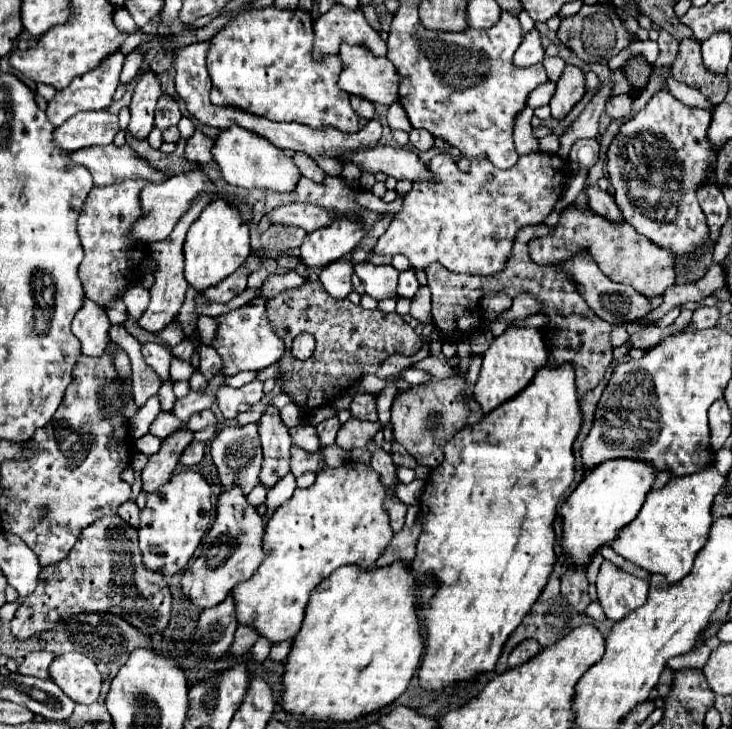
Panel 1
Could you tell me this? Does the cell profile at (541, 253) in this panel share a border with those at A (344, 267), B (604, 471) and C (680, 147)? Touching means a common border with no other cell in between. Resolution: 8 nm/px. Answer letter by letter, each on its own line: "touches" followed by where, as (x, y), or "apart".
A: apart
B: apart
C: touches (651, 241)

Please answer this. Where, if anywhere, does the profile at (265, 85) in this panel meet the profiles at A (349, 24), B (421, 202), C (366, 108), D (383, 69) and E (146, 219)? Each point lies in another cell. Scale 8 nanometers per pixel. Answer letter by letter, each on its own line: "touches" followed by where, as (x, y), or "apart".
A: touches (314, 45)
B: apart
C: touches (352, 107)
D: touches (339, 76)
E: apart

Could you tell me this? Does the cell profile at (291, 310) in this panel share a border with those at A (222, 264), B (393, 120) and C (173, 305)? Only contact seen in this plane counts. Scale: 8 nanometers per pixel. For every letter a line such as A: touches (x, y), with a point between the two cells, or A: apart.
A: apart
B: apart
C: apart

